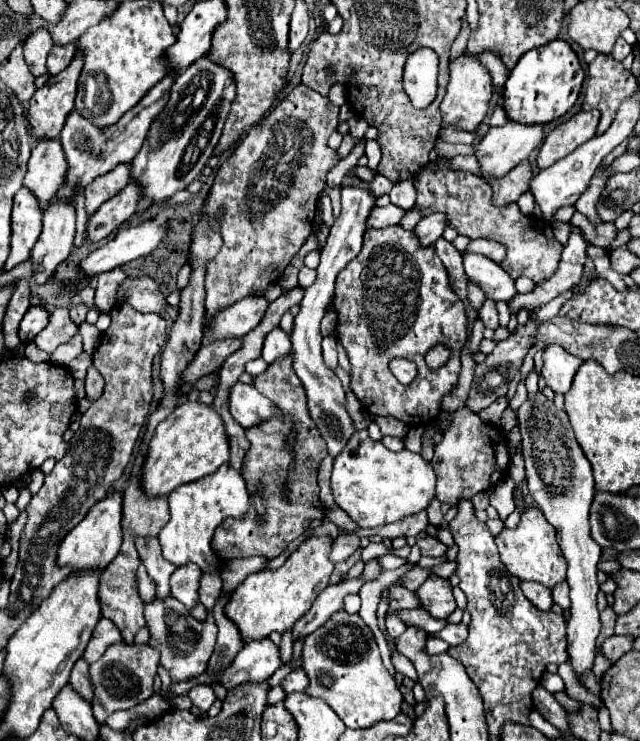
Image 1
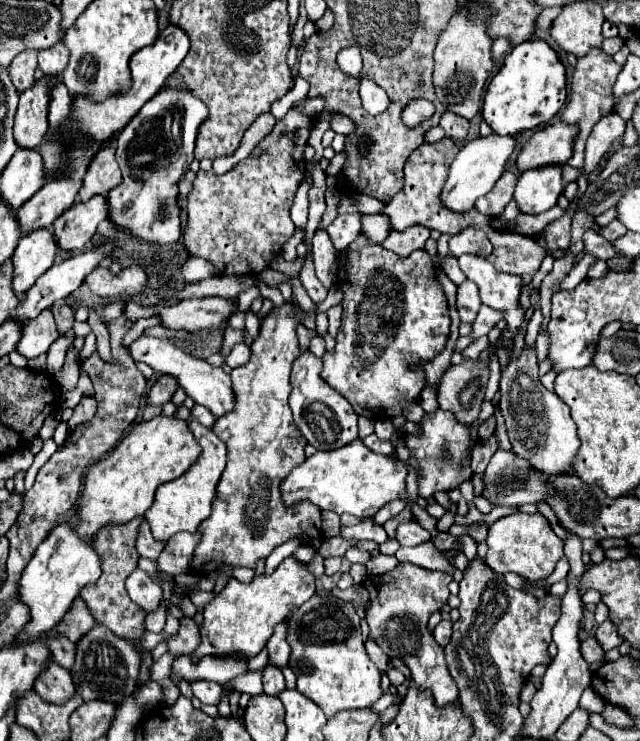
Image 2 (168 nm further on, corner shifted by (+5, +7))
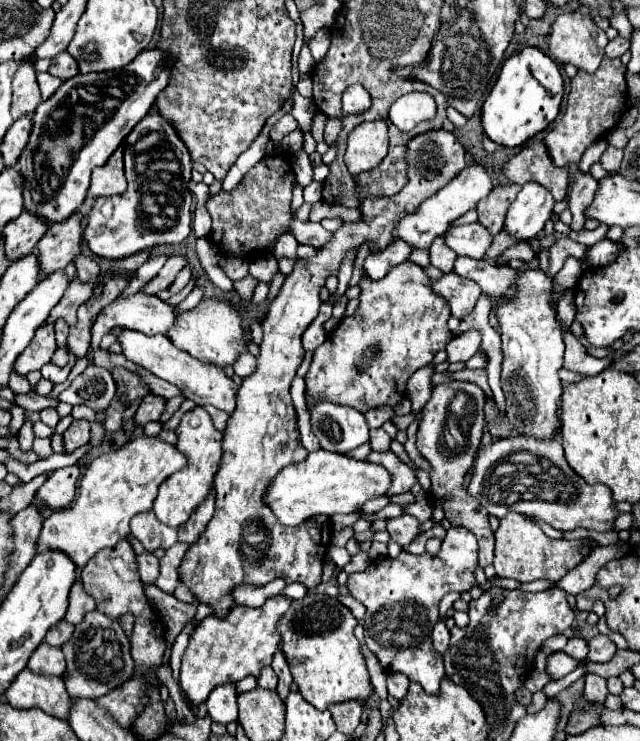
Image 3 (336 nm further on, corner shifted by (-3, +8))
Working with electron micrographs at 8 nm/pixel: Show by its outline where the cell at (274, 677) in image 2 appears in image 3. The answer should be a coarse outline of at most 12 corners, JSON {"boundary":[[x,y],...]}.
{"boundary":[[271,666],[263,668],[259,688],[275,690],[277,674]]}

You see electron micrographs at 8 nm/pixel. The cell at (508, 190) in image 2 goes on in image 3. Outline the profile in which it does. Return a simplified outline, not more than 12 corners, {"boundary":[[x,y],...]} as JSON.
{"boundary":[[521,186],[493,188],[477,204],[479,224],[491,234]]}

